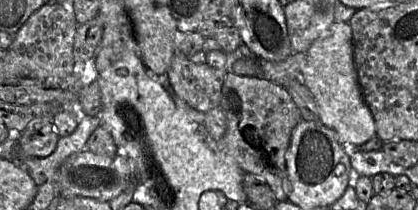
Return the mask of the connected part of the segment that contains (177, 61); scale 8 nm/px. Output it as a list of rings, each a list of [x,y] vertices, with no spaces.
[[[176,50],[166,74],[175,94],[190,107],[203,113],[220,107],[226,70],[194,64]]]

